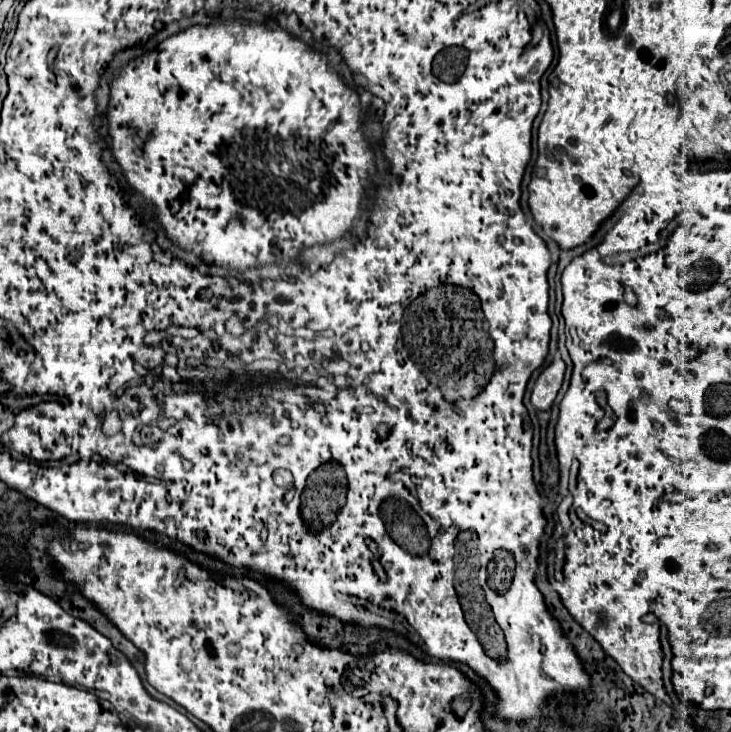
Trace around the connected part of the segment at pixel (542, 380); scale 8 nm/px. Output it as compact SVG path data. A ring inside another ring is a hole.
M556 356L538 376L530 402L534 408L538 410L548 410L562 386L562 378L564 378L564 362L560 356Z

